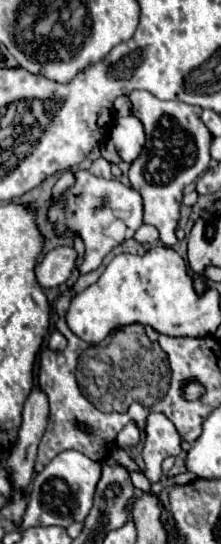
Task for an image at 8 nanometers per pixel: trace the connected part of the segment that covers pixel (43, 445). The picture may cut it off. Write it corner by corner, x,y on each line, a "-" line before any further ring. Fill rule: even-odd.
128,239
128,241
120,243
116,249
112,249
112,251
108,253
108,257
104,257
104,261
102,261
102,265
100,265
98,269
80,275
78,281
74,283
74,287
68,289
66,293
62,293
60,299
58,299
58,303
56,303
56,311
58,311
56,329
66,337
68,345
66,345
64,351
44,351
44,353
40,355
38,383
40,383
40,387
44,389
44,393
48,395
48,401
50,401
50,417
48,417
48,429
46,429
42,441
40,441
40,447
38,447
38,457
36,457
36,467
34,467
36,471
44,469
44,465
48,465
56,455
60,455
62,451
68,451
68,449
80,451
80,453
84,453
86,457
90,457
92,461
102,461
102,459
108,455
106,443
108,443
108,441
114,441
114,439
116,439
116,433
118,433
130,419
146,419
149,413
149,409
137,402
133,403
128,409
129,414
133,415
128,415
128,411
126,411
126,413
100,413
100,411
80,393
80,387
76,385
76,361
78,361
80,353
82,353
84,349
88,349
88,343
82,341
80,337
76,337
76,335
68,329
68,325
66,325
66,321
64,321
64,313
66,313
66,309
68,309
68,305
70,305
72,295
78,293
78,291
84,291
88,285
92,285
92,283
102,275
104,267
110,263
110,259
112,259
114,255
118,255
118,253
144,255
146,249
144,249
136,239
-
76,423
86,423
86,425
90,425
90,427
94,429
94,433
86,433
86,431
78,429

